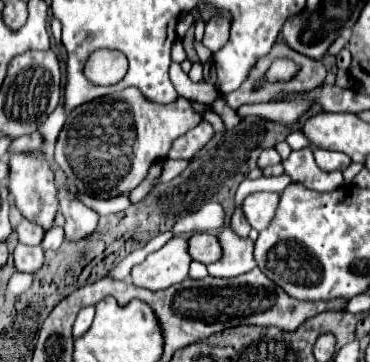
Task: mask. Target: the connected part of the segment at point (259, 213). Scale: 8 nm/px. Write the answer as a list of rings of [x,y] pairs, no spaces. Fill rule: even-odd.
[[[272,192],[250,194],[242,204],[242,212],[246,214],[250,226],[256,230],[264,230],[270,224],[270,218],[274,218],[278,200],[280,200],[280,196],[272,194]]]

